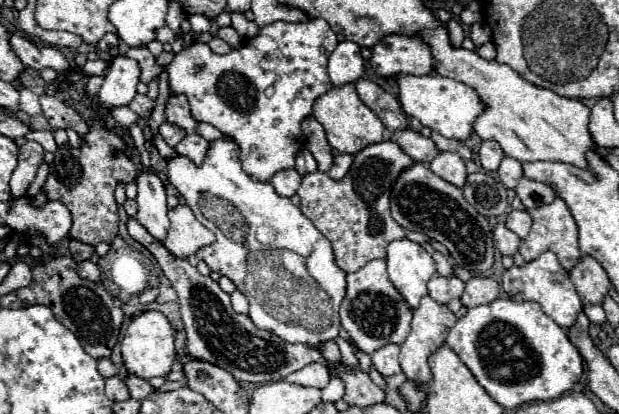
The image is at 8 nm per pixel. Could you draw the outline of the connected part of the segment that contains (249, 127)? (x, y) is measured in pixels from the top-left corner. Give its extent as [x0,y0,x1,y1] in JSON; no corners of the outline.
[166,18,336,182]

